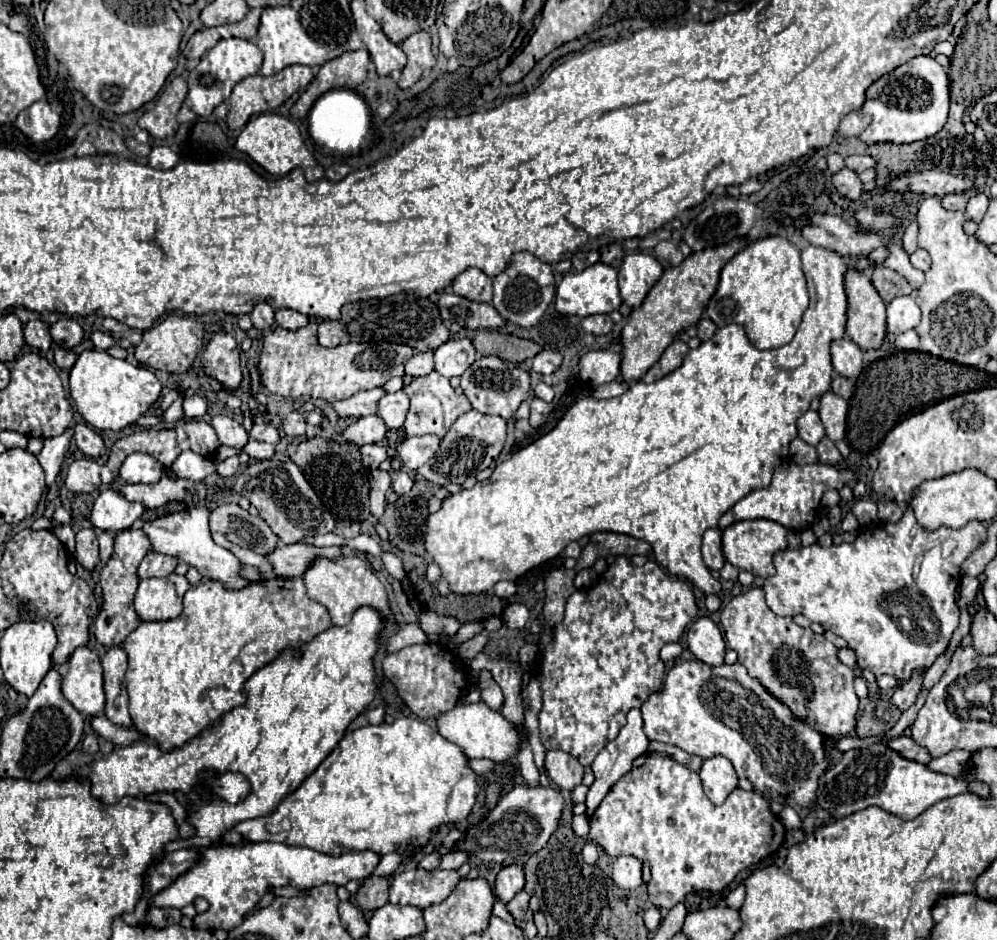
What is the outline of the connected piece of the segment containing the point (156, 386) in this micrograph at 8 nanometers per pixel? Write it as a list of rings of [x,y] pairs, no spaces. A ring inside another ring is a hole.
[[[100,350],[82,352],[76,360],[76,364],[70,370],[70,396],[74,398],[76,410],[86,420],[86,424],[90,424],[98,430],[116,430],[118,432],[118,430],[132,426],[160,398],[160,392],[162,392],[162,384],[156,378],[154,372],[150,372],[148,368],[142,368],[142,366],[132,366],[126,360],[112,358],[112,356],[108,356],[106,352],[100,352]]]

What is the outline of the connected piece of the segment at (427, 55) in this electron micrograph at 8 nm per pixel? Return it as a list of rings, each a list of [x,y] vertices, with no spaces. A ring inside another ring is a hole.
[[[424,30],[408,36],[400,44],[400,48],[408,56],[408,64],[402,70],[402,78],[398,80],[398,86],[402,90],[406,90],[406,88],[414,86],[420,80],[422,72],[430,70],[436,64],[436,60],[434,60],[434,54],[430,50],[430,34]]]

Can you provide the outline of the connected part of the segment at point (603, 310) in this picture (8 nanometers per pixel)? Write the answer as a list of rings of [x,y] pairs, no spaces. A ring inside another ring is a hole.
[[[596,262],[594,266],[574,274],[566,274],[556,290],[556,310],[560,314],[566,314],[566,316],[580,316],[580,318],[586,318],[590,314],[608,314],[612,310],[616,310],[620,304],[622,304],[622,298],[620,298],[620,290],[618,290],[618,272],[612,268],[612,266],[606,266],[602,262]]]

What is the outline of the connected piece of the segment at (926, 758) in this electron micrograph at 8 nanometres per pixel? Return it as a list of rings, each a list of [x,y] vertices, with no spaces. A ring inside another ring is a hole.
[[[898,736],[898,738],[890,738],[888,740],[888,746],[892,750],[896,750],[902,758],[908,758],[908,760],[914,760],[914,762],[920,762],[920,764],[926,764],[930,762],[930,754],[926,748],[918,746],[912,738],[908,736]]]

